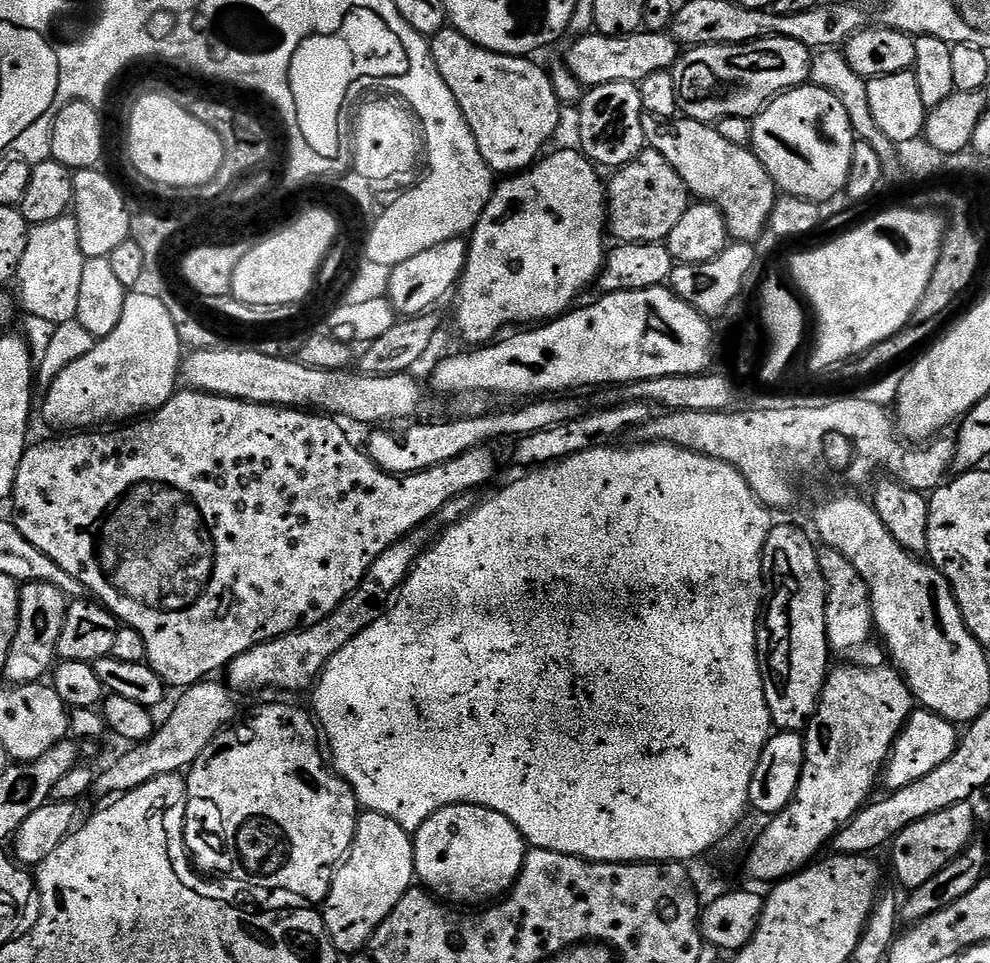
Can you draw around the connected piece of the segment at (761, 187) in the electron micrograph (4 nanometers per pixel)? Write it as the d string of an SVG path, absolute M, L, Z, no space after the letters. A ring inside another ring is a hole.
M676 118L671 122L656 122L653 125L650 128L650 147L658 150L658 154L662 154L662 158L666 158L674 170L678 170L678 178L682 178L697 201L712 204L724 215L728 235L733 241L756 242L760 235L765 235L768 219L778 199L778 189L751 147L734 146L734 142L726 142L726 138L718 134L715 126L697 120Z

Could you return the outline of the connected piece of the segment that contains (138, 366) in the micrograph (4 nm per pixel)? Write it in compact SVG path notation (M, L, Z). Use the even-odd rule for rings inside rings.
M142 290L129 291L122 306L122 318L118 326L114 326L114 334L97 339L90 354L86 354L86 358L78 358L78 362L70 362L70 366L66 366L66 370L62 370L62 374L58 374L43 393L44 420L52 428L64 428L60 430L92 430L107 425L104 424L107 420L128 422L143 417L176 395L176 380L178 384L181 372L182 345L178 330L174 330L174 321L170 319L170 310L166 310L158 298L150 298L150 294Z

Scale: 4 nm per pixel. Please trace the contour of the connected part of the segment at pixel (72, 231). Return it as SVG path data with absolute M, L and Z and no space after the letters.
M69 214L29 227L26 248L16 275L16 286L20 288L23 308L32 317L48 323L48 326L76 319L79 287L82 286L82 270L85 269L86 259L80 248L75 215Z

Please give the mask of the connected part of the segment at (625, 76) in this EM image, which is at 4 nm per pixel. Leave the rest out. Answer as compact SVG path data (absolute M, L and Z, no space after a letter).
M635 32L633 36L601 36L580 34L568 48L566 67L576 81L589 89L600 84L626 82L639 85L650 74L667 72L678 59L676 39L668 32Z

